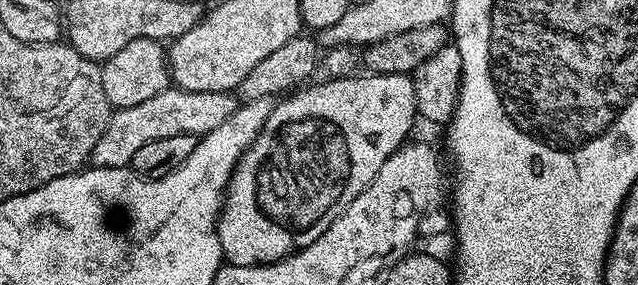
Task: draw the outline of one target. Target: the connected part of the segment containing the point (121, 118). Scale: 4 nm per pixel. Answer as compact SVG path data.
M171 86L139 105L115 109L104 134L93 147L89 161L95 168L129 167L133 155L147 142L172 138L177 134L202 137L231 117L240 106L235 93L220 91L188 91Z

